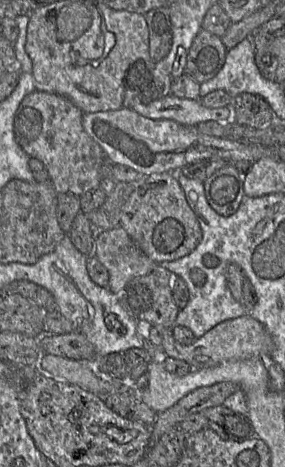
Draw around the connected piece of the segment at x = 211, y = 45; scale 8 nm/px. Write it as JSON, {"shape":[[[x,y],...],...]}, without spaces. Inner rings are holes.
{"shape":[[[202,28],[189,48],[184,73],[199,84],[208,81],[221,70],[226,54],[221,38]]]}

